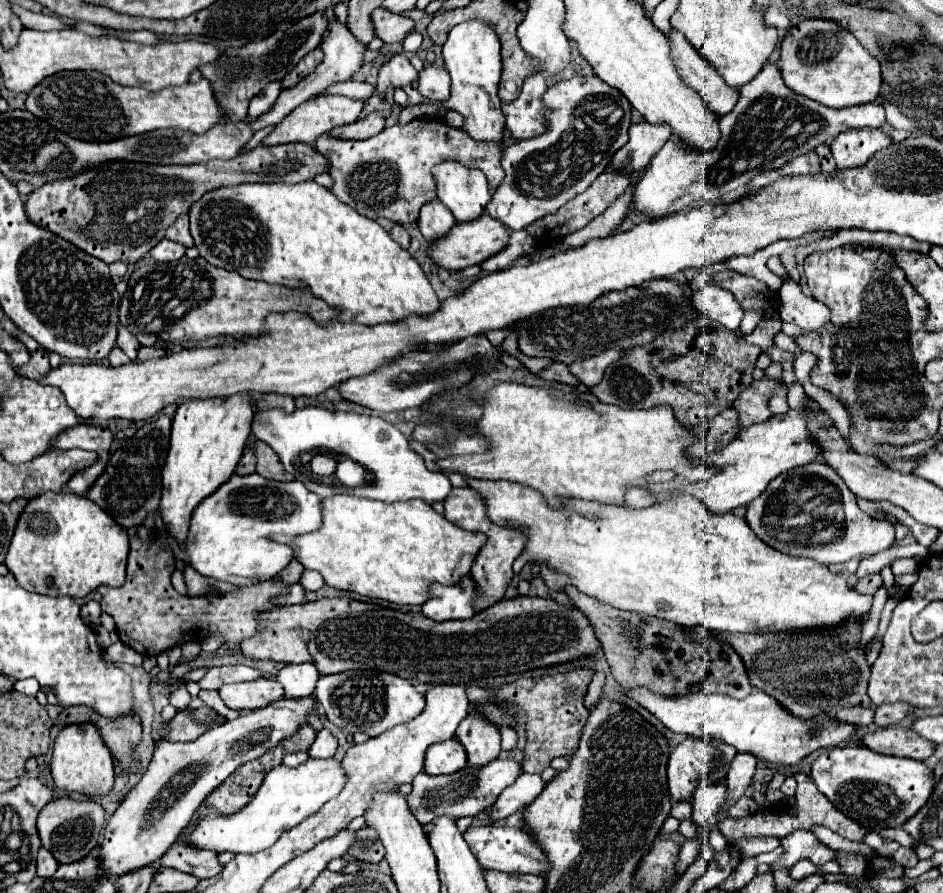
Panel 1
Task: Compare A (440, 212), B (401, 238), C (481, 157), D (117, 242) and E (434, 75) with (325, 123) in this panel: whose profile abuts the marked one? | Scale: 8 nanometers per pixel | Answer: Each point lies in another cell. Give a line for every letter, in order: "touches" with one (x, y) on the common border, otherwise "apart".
A: apart
B: apart
C: touches (318, 136)
D: touches (287, 143)
E: apart

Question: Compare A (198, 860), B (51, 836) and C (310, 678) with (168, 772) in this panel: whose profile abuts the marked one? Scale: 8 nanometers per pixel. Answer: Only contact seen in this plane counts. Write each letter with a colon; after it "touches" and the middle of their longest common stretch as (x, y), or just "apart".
A: touches (168, 850)
B: touches (101, 836)
C: touches (298, 698)

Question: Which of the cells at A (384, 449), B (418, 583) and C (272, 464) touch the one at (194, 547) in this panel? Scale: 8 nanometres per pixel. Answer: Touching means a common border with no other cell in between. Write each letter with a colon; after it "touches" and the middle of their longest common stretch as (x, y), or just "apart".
A: touches (308, 488)
B: touches (299, 534)
C: touches (273, 479)

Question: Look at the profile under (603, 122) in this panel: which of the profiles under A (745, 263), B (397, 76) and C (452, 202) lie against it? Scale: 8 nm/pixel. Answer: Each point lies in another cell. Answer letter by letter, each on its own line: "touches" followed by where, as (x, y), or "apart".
A: apart
B: apart
C: touches (489, 201)

